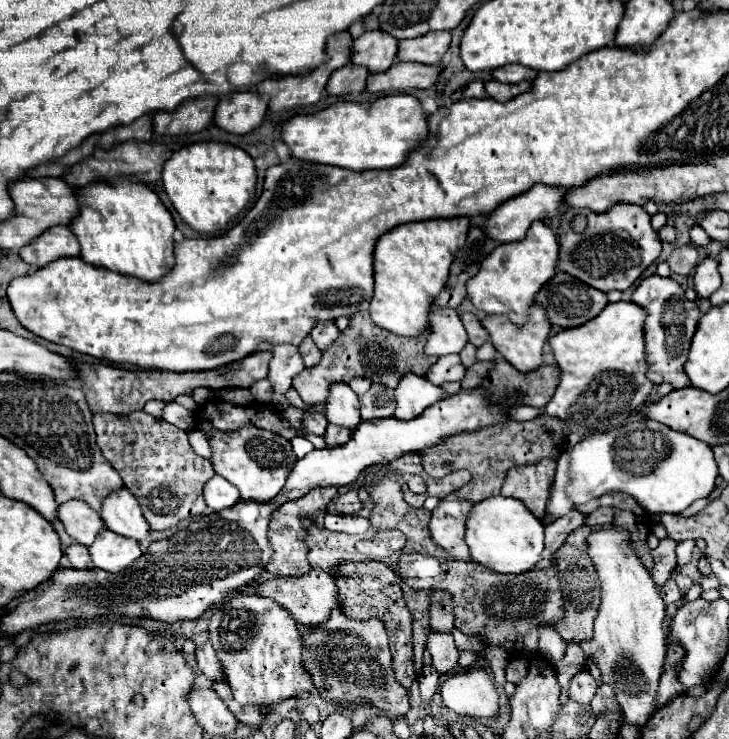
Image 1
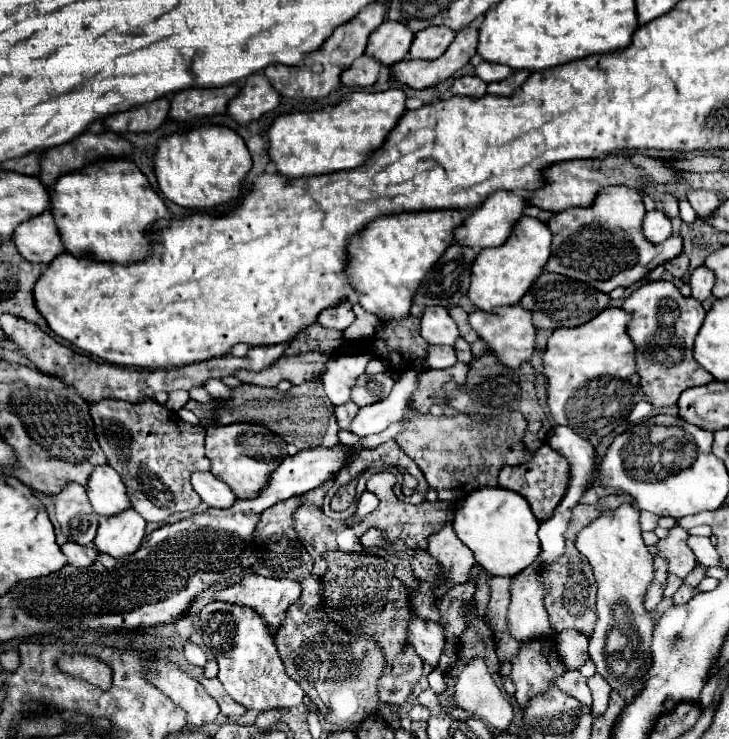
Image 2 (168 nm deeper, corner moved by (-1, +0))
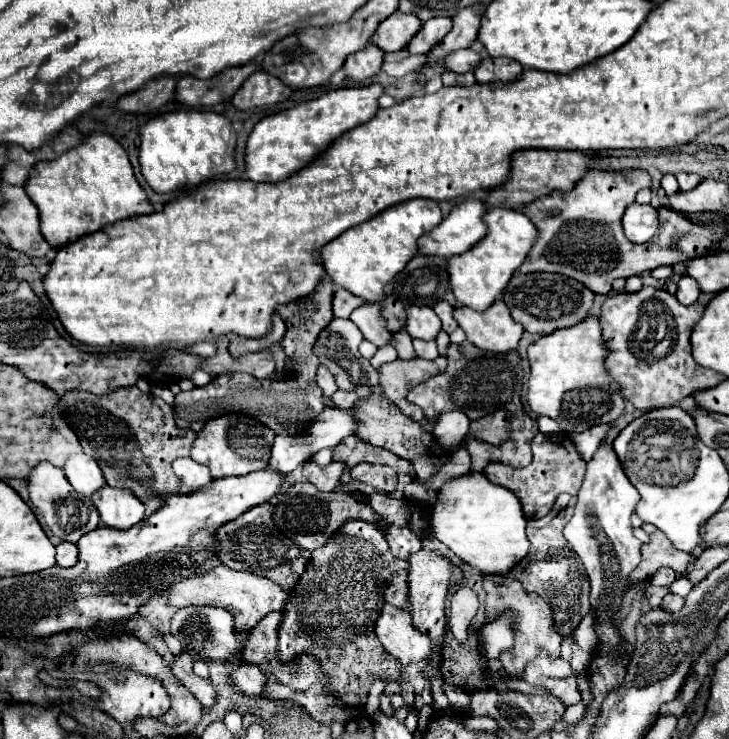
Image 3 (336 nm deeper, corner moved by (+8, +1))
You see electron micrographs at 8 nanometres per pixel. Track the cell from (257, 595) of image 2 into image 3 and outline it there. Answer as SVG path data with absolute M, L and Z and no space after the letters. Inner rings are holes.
M217 565L211 571L199 573L191 571L185 577L179 577L179 581L171 587L167 595L167 603L173 607L189 607L189 605L213 605L213 607L223 607L233 613L235 617L235 631L251 631L267 613L271 611L281 611L287 593L281 591L281 587L273 585L269 579L257 577L253 573L243 573L243 571L233 571L225 565Z

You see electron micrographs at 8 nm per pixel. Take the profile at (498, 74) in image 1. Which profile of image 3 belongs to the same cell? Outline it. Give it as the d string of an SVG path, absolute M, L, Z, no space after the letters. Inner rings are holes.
M461 49L461 51L453 51L453 55L447 55L443 65L445 65L445 69L455 71L455 73L467 73L467 71L473 71L479 61L481 61L481 57L475 51Z

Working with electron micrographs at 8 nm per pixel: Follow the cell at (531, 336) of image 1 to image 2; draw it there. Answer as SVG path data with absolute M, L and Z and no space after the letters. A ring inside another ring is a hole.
M506 306L498 308L494 314L486 314L482 310L476 310L468 316L470 326L478 332L478 336L490 344L492 352L500 356L502 364L510 368L520 368L524 362L528 362L536 348L536 328L532 324L532 312L522 306Z

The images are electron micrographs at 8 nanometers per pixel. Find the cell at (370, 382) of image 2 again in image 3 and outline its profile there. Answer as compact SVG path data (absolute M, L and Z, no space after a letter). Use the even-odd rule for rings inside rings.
M335 317L317 337L315 345L313 345L313 355L319 357L319 361L333 373L335 383L339 389L343 391L357 391L359 397L369 397L371 395L371 387L377 385L377 371L371 367L371 363L367 359L361 357L359 353L359 343L363 341L361 331L357 329L357 325L349 319L339 319Z

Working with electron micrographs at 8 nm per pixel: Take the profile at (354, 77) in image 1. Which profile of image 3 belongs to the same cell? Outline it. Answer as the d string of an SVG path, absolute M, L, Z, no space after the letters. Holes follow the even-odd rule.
M369 43L365 49L349 55L343 69L345 69L349 79L361 83L361 81L365 81L365 79L369 79L369 77L373 77L373 75L377 75L381 71L383 55L385 53L379 47Z

